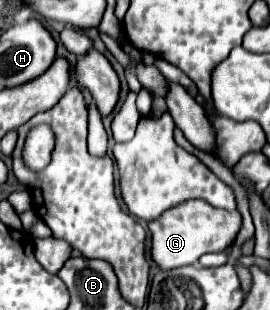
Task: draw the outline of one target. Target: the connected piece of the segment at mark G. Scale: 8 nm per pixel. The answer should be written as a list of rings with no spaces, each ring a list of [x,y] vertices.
[[[189,200],[165,212],[165,216],[147,224],[151,232],[151,260],[161,270],[195,264],[207,252],[223,252],[241,228],[241,214],[237,210],[217,210],[203,200]]]

